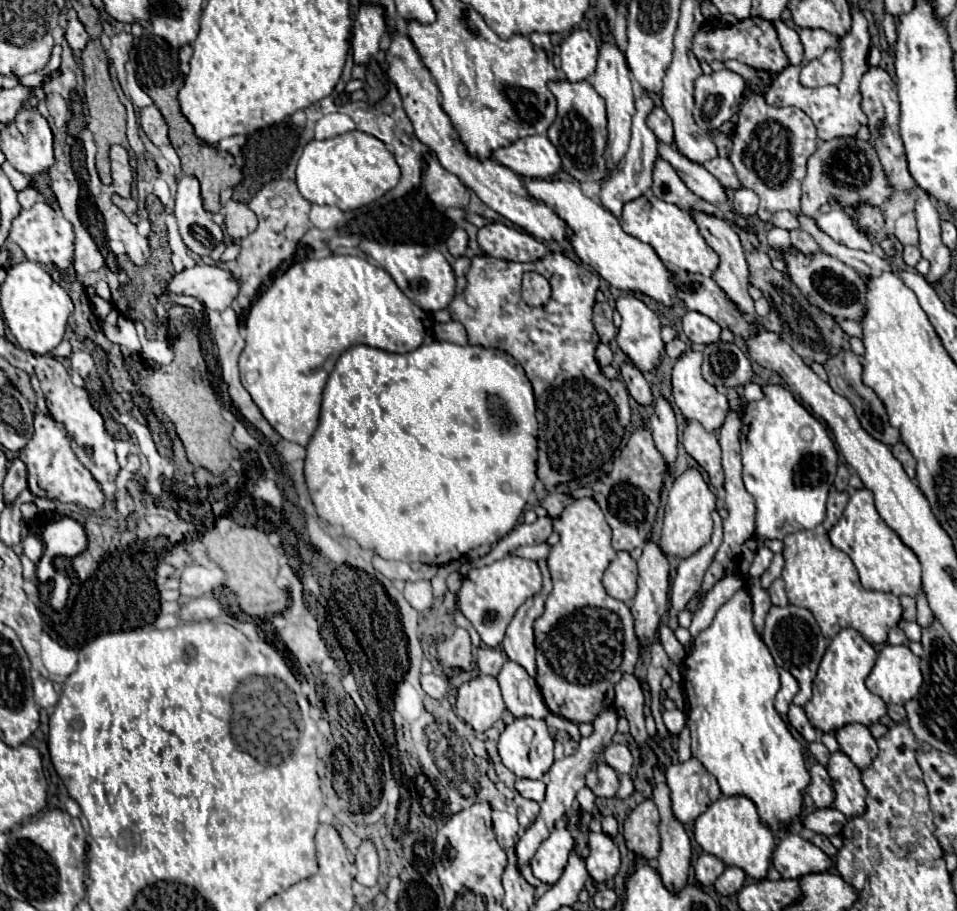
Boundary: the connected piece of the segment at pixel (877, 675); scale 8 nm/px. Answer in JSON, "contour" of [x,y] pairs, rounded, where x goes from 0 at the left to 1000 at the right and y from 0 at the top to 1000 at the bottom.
{"contour":[[[925,707],[904,746],[906,755],[921,764],[925,773],[946,773],[958,762],[962,749],[960,722],[944,707]]]}

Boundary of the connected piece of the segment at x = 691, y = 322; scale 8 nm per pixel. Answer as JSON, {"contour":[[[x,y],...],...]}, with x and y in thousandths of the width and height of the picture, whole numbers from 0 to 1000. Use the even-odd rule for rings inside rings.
{"contour":[[[718,342],[714,347],[714,364],[726,378],[745,378],[751,375],[753,360],[749,353],[730,342]]]}

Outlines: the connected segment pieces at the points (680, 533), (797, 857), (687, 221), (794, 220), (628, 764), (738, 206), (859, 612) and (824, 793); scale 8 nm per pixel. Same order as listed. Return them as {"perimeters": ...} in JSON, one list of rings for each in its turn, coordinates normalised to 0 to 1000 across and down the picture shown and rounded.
{"perimeters":[[[[718,516],[716,520],[712,520],[703,529],[701,540],[697,542],[695,569],[693,569],[693,582],[691,582],[691,595],[689,595],[691,604],[697,610],[703,610],[710,615],[730,606],[743,593],[743,584],[745,584],[743,562],[745,560],[747,560],[747,542],[741,538],[732,520],[728,516]]],[[[818,915],[806,937],[806,946],[818,964],[835,964],[847,957],[864,957],[870,946],[868,942],[833,915]]],[[[672,213],[659,222],[653,222],[647,244],[649,244],[651,255],[678,268],[684,274],[684,279],[693,285],[693,290],[697,290],[697,292],[712,294],[718,299],[728,299],[735,303],[743,303],[751,290],[749,279],[732,261],[724,239],[720,239],[720,235],[716,231],[712,231],[710,226],[697,224],[695,220],[691,220],[682,213],[680,215]]],[[[822,231],[812,233],[812,235],[808,237],[808,248],[820,250],[820,252],[833,252],[833,250],[837,250],[837,248],[835,248],[835,237],[833,237],[833,235],[827,235],[827,233],[822,233]]],[[[641,814],[638,819],[632,821],[630,830],[632,830],[632,836],[638,843],[643,843],[647,850],[655,850],[661,843],[661,828],[657,825],[655,817],[643,817]]],[[[781,206],[768,209],[768,213],[766,213],[766,231],[768,231],[768,235],[772,235],[776,239],[789,237],[791,226],[793,226],[793,217],[791,217],[791,213],[787,213],[787,209],[781,209]]],[[[868,536],[864,547],[864,569],[852,582],[831,584],[824,586],[818,597],[818,637],[824,663],[843,667],[850,678],[854,681],[858,696],[862,700],[870,700],[879,689],[893,689],[902,696],[902,700],[910,707],[925,707],[927,694],[937,687],[941,681],[941,663],[935,652],[904,648],[898,639],[896,626],[885,608],[875,604],[868,595],[864,584],[875,575],[883,560],[883,551],[887,549],[885,540],[875,540]]],[[[852,836],[850,841],[845,841],[845,850],[847,850],[847,858],[841,865],[841,869],[850,876],[854,887],[866,887],[870,883],[870,861],[862,841]]]]}

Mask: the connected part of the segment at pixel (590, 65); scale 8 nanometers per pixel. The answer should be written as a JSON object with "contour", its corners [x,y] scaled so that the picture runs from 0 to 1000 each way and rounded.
{"contour":[[[599,33],[586,48],[586,77],[595,90],[609,90],[622,81],[624,46],[613,33]]]}

